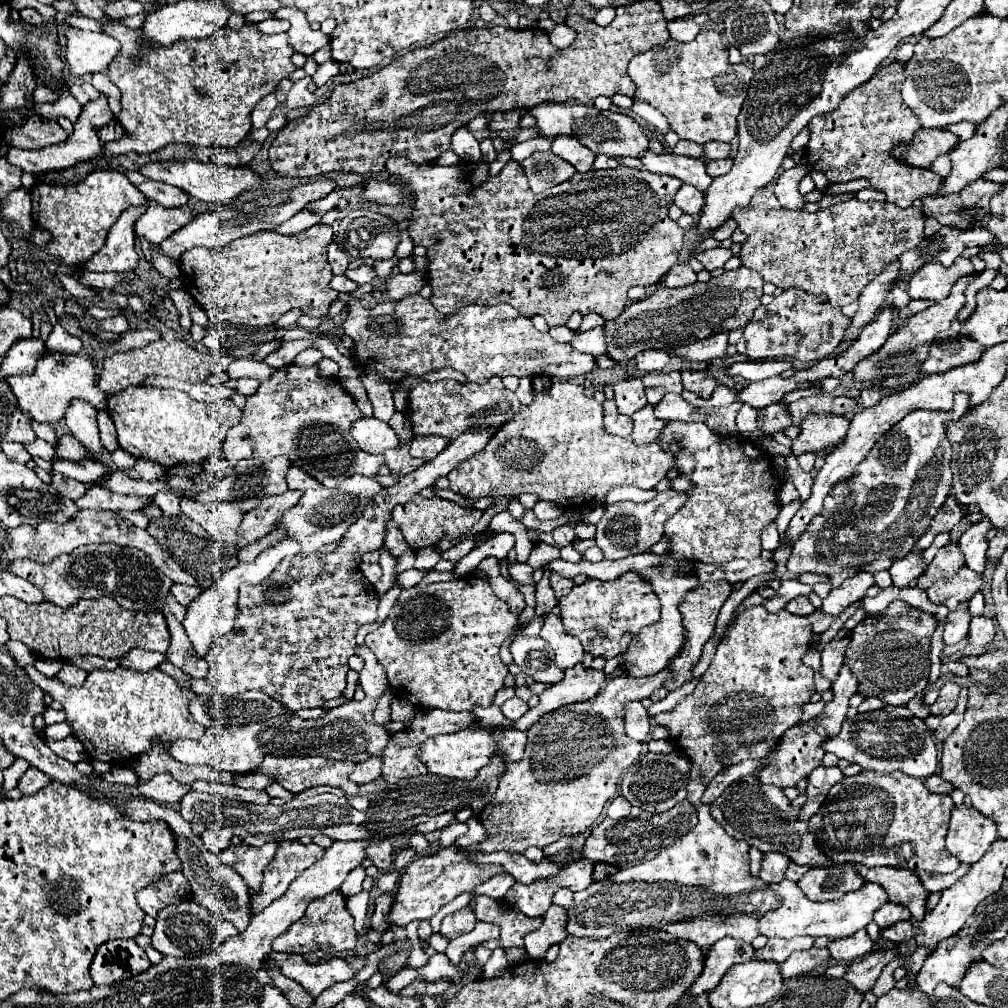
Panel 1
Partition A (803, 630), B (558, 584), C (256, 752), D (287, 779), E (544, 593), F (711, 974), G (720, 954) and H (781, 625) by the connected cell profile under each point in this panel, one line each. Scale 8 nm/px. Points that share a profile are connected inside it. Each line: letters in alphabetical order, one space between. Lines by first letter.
A H
B
C
D
E
F G

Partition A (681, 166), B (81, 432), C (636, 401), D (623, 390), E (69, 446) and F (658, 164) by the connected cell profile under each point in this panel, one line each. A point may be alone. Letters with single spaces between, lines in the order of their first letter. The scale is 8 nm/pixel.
A F
B
C D
E

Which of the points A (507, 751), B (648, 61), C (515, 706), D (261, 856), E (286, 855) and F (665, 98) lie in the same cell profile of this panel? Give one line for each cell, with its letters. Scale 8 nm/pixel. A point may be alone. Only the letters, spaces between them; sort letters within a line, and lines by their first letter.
A
B F
C
D
E

